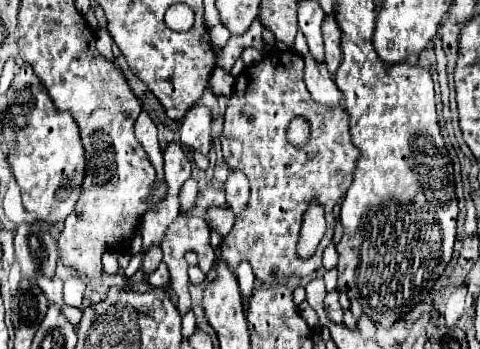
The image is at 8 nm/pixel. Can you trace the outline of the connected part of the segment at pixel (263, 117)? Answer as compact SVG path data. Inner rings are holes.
M267 51L259 63L245 67L241 75L235 79L233 95L225 111L225 127L221 133L223 157L225 163L231 167L231 171L243 171L247 175L251 185L251 197L245 213L241 213L235 219L233 231L221 243L221 259L227 263L229 269L233 269L233 273L243 261L247 261L255 273L257 283L263 285L283 283L289 277L309 277L317 269L321 269L323 249L333 239L333 227L335 227L333 205L347 193L347 187L353 183L353 167L357 167L357 157L359 157L357 147L351 143L349 135L349 115L341 107L325 109L309 97L309 91L303 81L303 67L305 61L295 51ZM297 115L303 115L311 121L311 139L301 149L291 147L285 139L285 129L289 121ZM311 199L319 199L319 203L325 205L327 233L321 239L317 251L311 257L303 259L297 255L297 241L301 231L301 219Z

